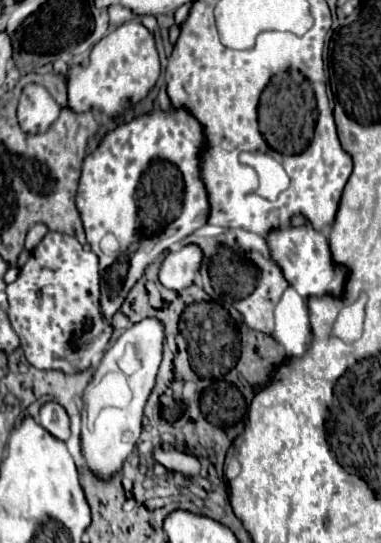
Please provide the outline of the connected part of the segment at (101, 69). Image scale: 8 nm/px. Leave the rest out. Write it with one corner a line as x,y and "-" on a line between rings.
129,21
103,37
91,51
91,61
87,67
71,65
67,73
69,83
69,103
75,111
99,109
105,115
119,115
129,105
141,101
149,89
155,85
161,73
159,55
155,49
153,33
139,21

